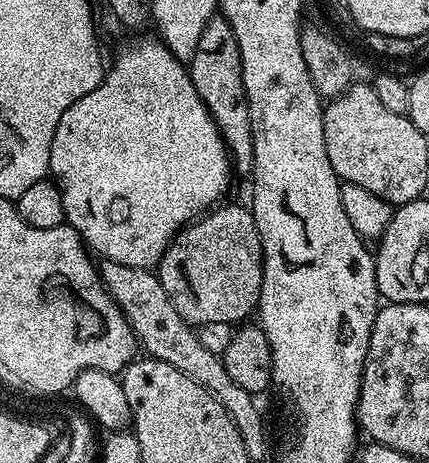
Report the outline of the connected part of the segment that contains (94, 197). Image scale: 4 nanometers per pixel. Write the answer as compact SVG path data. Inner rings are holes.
M159 37L136 38L128 42L116 54L116 59L111 59L110 65L104 71L104 79L82 100L70 104L66 112L62 112L62 120L58 120L58 128L54 132L54 140L50 148L50 164L48 169L51 177L62 196L62 208L64 220L67 225L75 228L78 236L83 240L85 247L93 255L99 256L106 262L126 264L130 268L142 268L152 270L159 267L160 257L166 252L173 238L190 222L195 222L201 214L213 209L221 201L220 198L228 190L228 185L234 179L234 167L228 157L228 147L224 145L224 138L216 122L210 116L206 104L198 96L198 92L192 83L192 75L189 67L176 59L166 48L166 44Z

